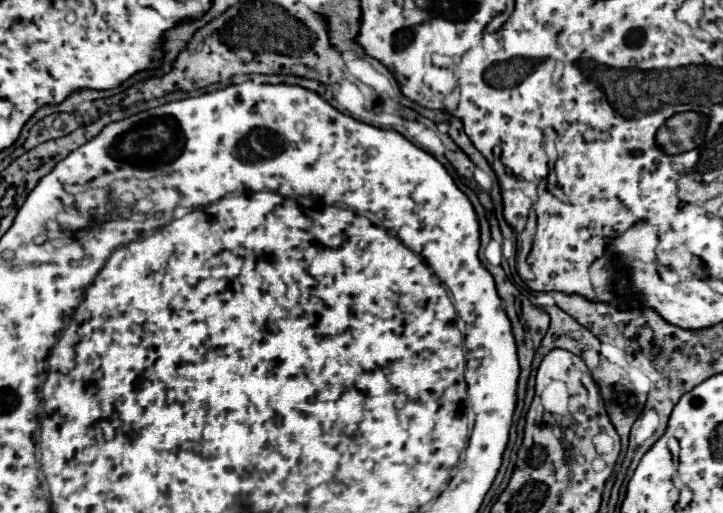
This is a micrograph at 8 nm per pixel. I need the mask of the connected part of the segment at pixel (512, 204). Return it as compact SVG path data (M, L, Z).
M521 189L503 192L502 200L505 222L513 230L521 230L525 226L525 220L527 220L527 214L529 214L529 208L533 206L533 202L529 198L525 198Z

